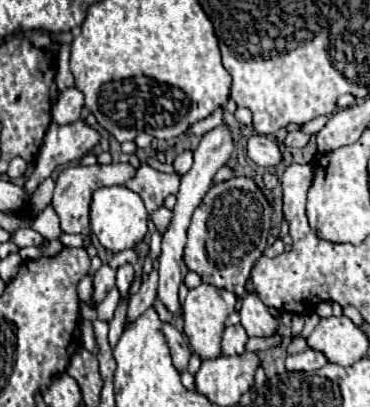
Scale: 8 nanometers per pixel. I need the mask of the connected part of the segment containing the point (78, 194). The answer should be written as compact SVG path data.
M112 163L112 165L70 165L64 169L58 179L56 179L56 189L54 189L54 199L52 207L56 209L60 217L60 227L66 233L90 233L90 223L88 223L88 211L90 211L90 201L92 193L98 187L104 185L124 185L130 177L134 175L134 167L130 163Z

